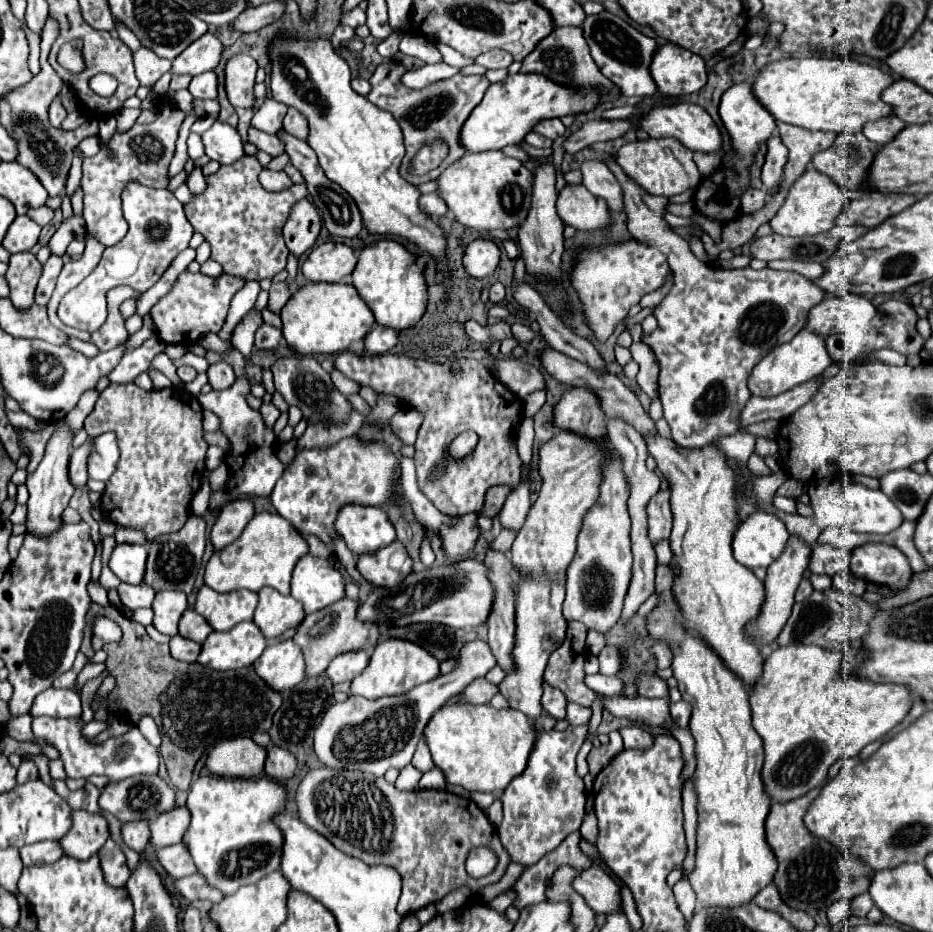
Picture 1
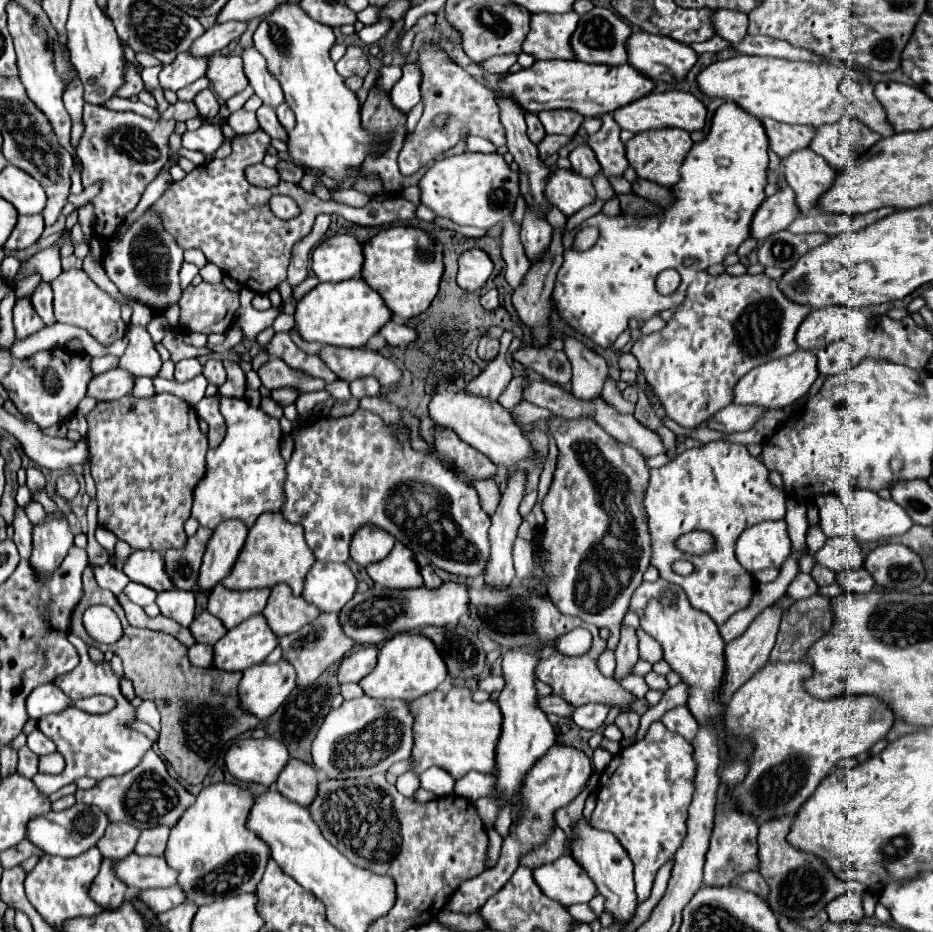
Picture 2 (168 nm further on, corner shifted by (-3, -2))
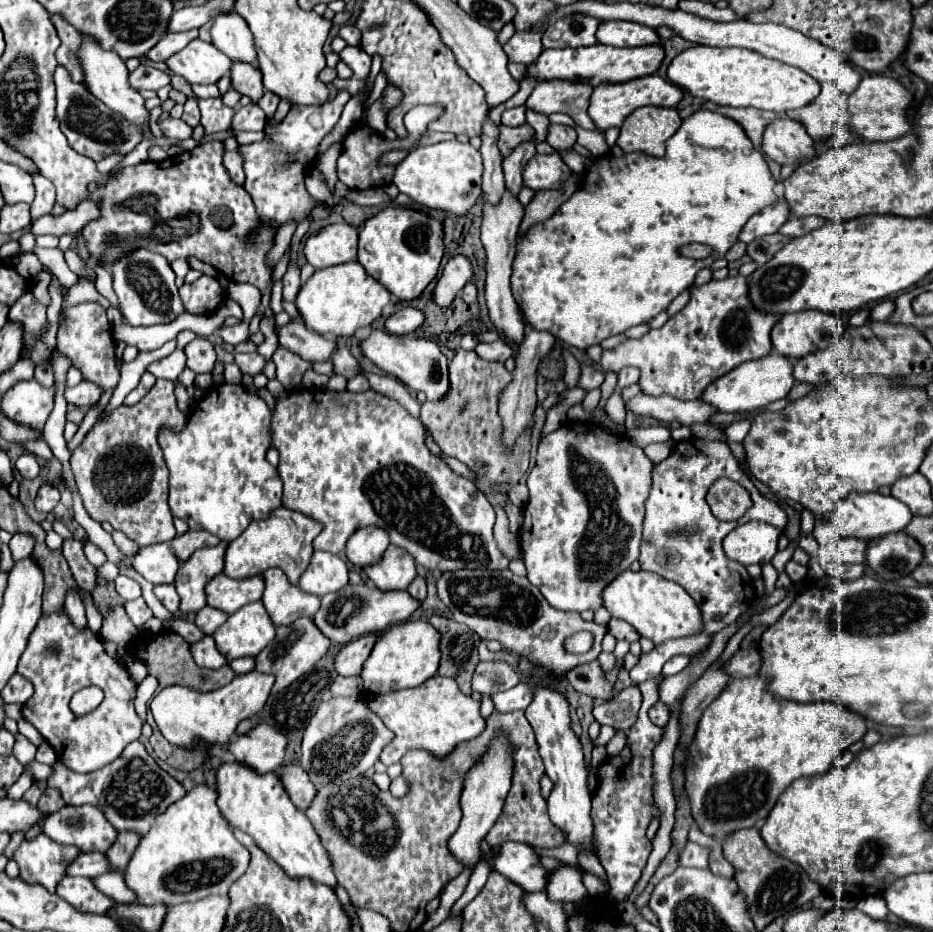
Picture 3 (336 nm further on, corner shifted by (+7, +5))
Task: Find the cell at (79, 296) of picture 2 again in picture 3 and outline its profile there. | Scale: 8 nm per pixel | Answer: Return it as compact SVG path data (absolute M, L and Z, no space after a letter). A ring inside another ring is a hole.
M85 301L63 309L65 319L57 331L57 351L71 359L71 365L81 371L83 381L97 383L97 387L105 391L115 389L119 381L119 365L121 359L115 357L115 343L113 343L113 329L107 321L105 309L99 303Z

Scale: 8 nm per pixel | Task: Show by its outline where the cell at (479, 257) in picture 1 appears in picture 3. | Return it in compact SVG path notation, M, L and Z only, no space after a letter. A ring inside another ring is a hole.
M455 255L453 259L447 261L435 291L433 291L433 301L439 307L449 307L451 301L457 297L457 293L465 287L465 283L473 277L473 269L469 259L465 259L463 255Z

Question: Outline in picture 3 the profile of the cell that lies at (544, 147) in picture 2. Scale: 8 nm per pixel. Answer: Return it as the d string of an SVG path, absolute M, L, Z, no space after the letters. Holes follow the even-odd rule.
M521 125L521 127L501 127L501 135L499 135L499 151L501 155L509 155L513 151L513 147L517 147L521 141L527 141L535 135L535 131L529 125Z

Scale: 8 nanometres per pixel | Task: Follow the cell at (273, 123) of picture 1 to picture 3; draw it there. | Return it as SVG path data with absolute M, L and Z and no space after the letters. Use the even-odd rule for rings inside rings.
M235 11L221 13L213 17L211 39L217 49L221 49L233 61L247 61L257 67L257 53L253 49L253 35Z

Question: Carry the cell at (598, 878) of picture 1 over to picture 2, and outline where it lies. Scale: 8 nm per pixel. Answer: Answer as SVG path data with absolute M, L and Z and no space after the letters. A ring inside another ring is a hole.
M561 856L547 866L535 868L533 876L543 894L565 908L571 904L585 904L597 896L597 886L571 856Z

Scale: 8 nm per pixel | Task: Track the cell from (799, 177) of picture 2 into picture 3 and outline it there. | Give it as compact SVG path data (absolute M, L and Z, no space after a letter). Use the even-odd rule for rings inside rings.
M779 115L773 123L769 123L769 127L765 127L761 149L779 165L795 161L805 163L815 157L813 139L807 135L805 127L785 115Z

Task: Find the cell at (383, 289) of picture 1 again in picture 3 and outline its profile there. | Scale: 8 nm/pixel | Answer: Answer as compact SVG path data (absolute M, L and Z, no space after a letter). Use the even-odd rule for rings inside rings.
M389 205L359 229L359 263L399 301L411 301L435 279L443 259L443 223L411 207Z

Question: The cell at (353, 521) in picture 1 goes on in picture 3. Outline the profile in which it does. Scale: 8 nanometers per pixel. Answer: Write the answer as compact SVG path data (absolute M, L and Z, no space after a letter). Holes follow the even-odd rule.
M365 527L347 541L347 559L357 567L373 565L389 547L389 533L379 527Z

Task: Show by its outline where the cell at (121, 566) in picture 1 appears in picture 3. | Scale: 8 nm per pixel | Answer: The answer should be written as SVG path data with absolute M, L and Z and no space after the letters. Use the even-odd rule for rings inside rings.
M157 543L157 545L143 547L133 557L133 567L153 585L173 583L175 573L179 569L179 559L177 555L173 555L173 549L169 547L169 543Z

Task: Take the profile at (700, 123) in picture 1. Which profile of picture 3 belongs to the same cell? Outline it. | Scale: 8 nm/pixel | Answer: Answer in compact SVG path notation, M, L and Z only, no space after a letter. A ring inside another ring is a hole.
M657 73L641 77L641 79L631 79L631 81L625 81L625 83L599 83L597 87L593 87L589 117L599 131L605 131L609 127L619 127L623 123L623 119L631 111L635 111L637 107L643 107L643 105L675 107L681 101L681 97L683 97L681 89L677 85L673 85L671 81L659 77Z

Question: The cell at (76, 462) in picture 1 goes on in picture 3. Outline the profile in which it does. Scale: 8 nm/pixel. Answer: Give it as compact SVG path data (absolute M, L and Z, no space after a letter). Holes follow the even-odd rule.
M45 485L43 491L39 491L37 497L35 497L35 501L33 501L35 509L41 511L41 513L53 511L53 507L55 507L57 503L59 503L59 491L57 491L55 487L51 487L51 485Z

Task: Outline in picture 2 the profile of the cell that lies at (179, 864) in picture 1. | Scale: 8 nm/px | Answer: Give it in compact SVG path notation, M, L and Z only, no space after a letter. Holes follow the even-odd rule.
M133 852L117 862L115 872L129 888L135 890L167 888L177 884L177 874L175 870L171 870L171 866L167 866L167 860L163 856L151 858Z

